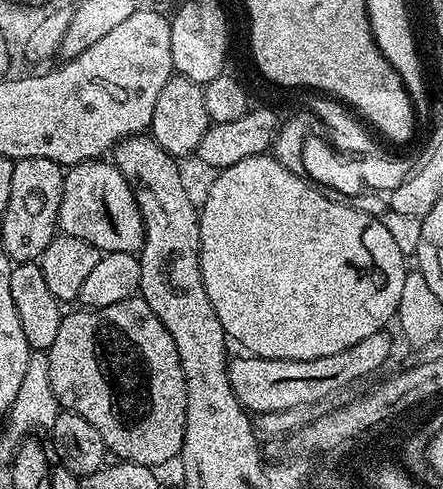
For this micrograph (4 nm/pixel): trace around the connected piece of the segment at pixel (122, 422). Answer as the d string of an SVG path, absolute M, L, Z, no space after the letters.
M140 297L115 301L115 305L107 305L106 307L76 310L71 312L70 315L68 312L62 318L59 333L55 336L55 341L49 346L47 352L50 385L58 404L66 411L79 413L79 417L83 417L83 421L91 421L91 425L95 425L95 429L99 429L99 437L103 437L106 448L112 454L114 451L117 454L114 456L118 460L127 463L138 463L144 467L154 469L160 468L160 463L169 463L172 459L174 462L180 456L181 446L183 445L185 418L187 417L187 385L183 377L183 365L179 361L179 349L175 349L175 341L171 337L171 333L167 333L163 321L159 321L159 317L155 317L151 305L147 305L147 301Z

